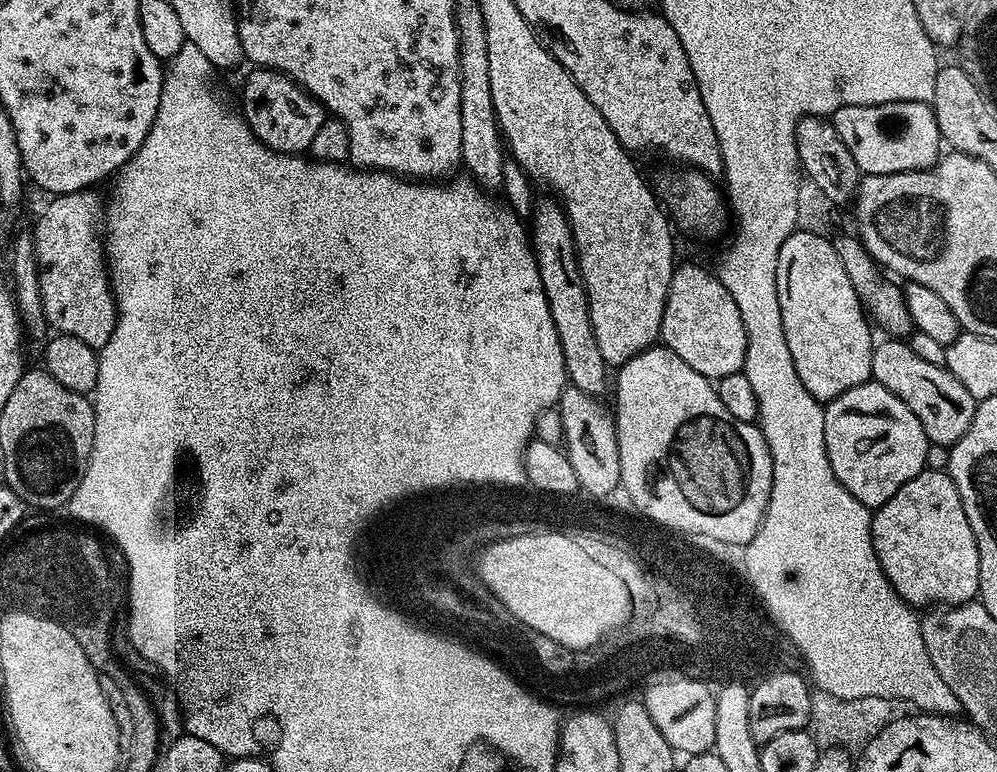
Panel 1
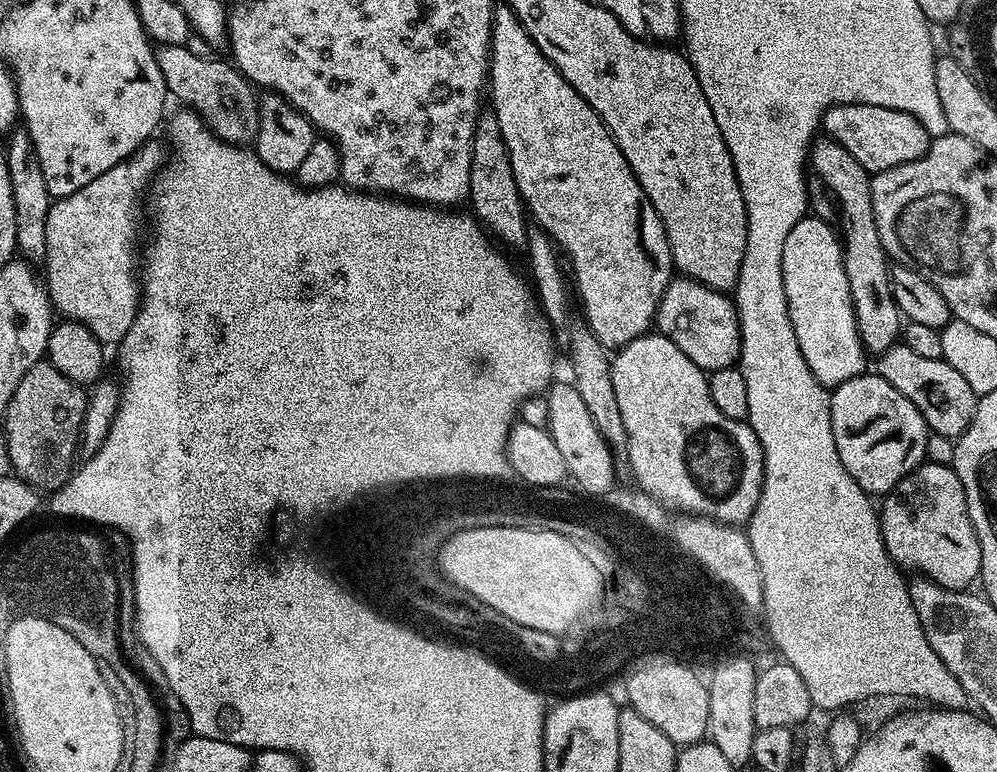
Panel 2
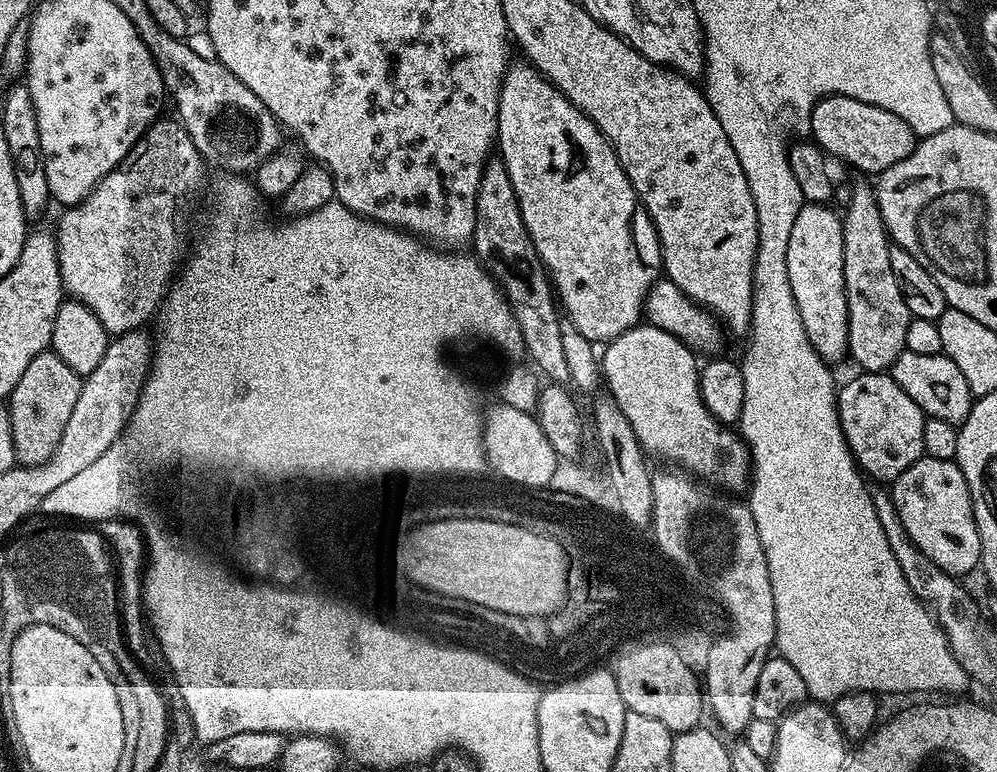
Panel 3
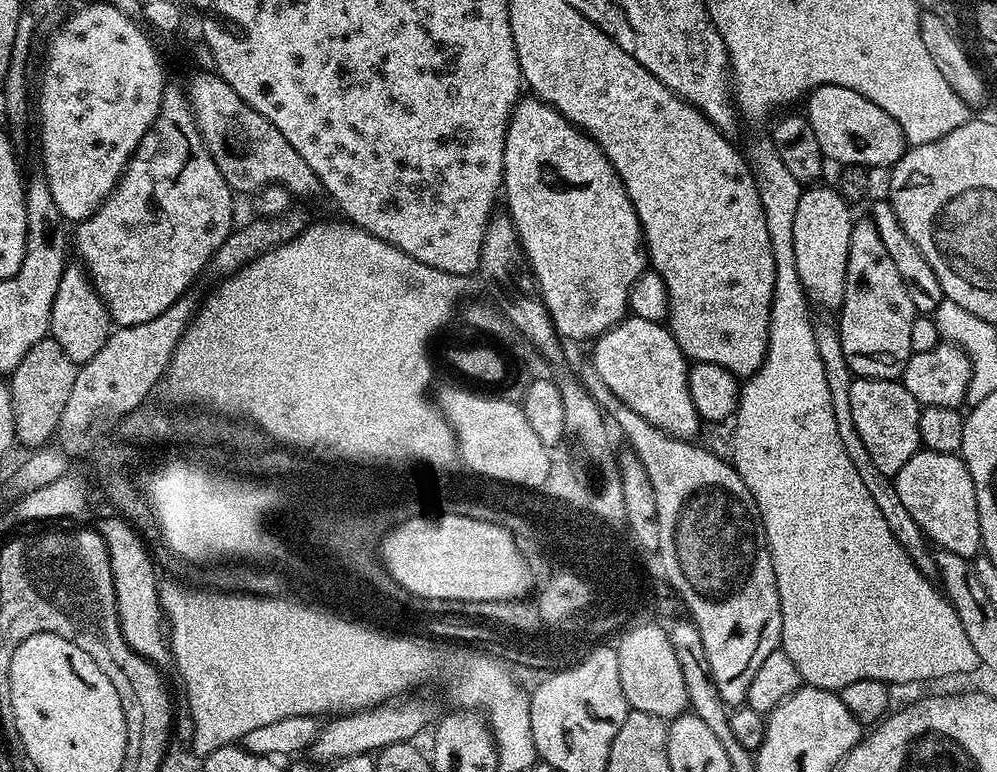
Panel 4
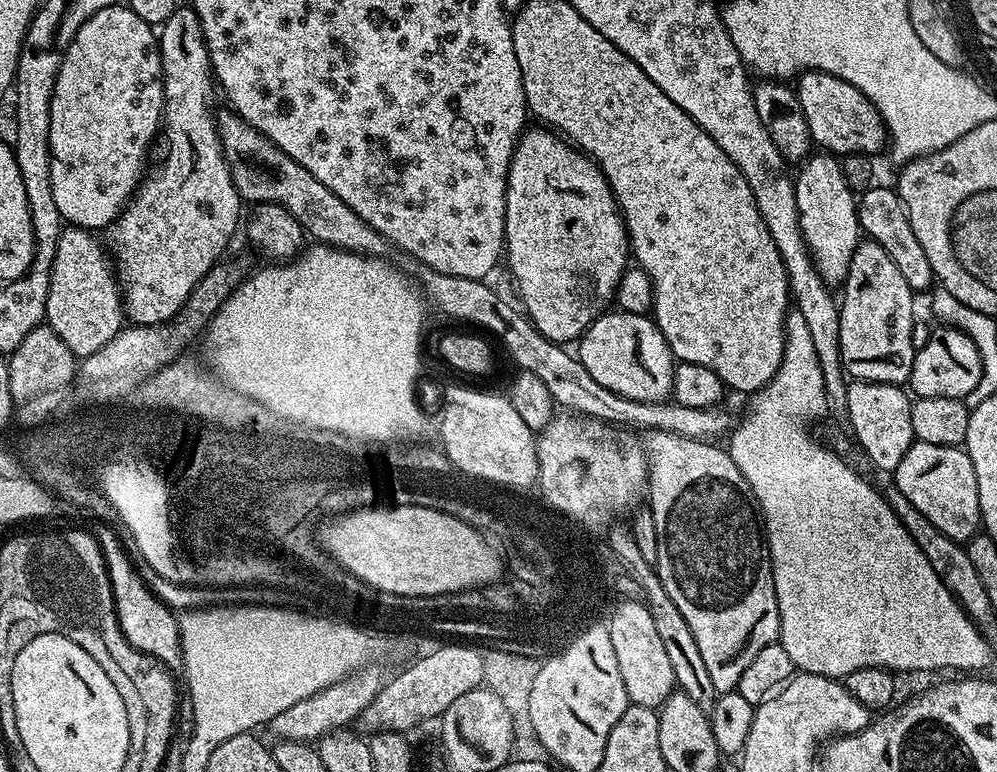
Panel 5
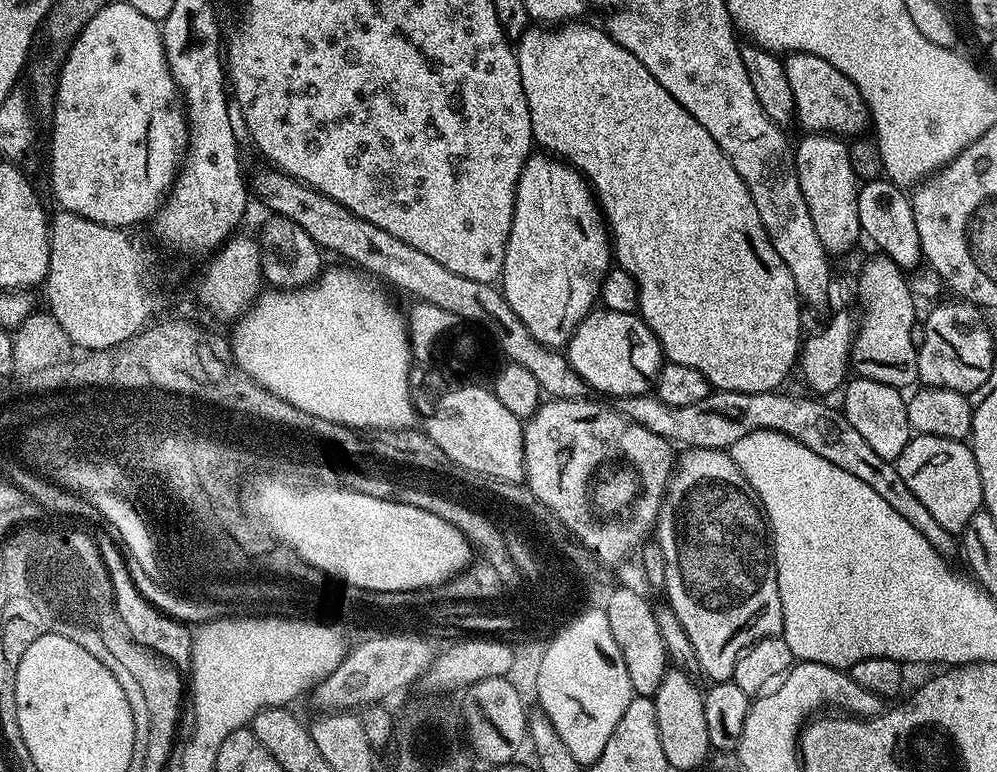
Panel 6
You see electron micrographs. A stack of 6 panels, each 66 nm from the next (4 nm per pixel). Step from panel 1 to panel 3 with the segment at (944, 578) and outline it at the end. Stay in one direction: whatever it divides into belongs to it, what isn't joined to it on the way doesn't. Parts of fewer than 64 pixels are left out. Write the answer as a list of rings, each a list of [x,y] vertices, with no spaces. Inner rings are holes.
[[[923,455],[919,460],[905,470],[897,480],[891,481],[890,491],[892,501],[898,510],[898,518],[902,518],[902,526],[906,534],[918,546],[930,562],[934,562],[943,572],[949,576],[964,578],[964,575],[980,564],[980,535],[974,518],[974,506],[970,498],[970,490],[966,486],[966,478],[962,474],[959,464],[955,460],[943,460],[942,458],[930,458]]]

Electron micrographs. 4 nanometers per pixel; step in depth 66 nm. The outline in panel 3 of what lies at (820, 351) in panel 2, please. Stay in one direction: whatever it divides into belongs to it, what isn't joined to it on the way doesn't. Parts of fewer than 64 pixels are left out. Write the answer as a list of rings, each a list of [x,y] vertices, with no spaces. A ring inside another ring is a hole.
[[[805,203],[804,208],[800,208],[796,212],[796,217],[792,220],[792,225],[788,228],[788,241],[783,241],[782,244],[782,272],[788,275],[788,284],[792,287],[792,296],[796,299],[796,308],[800,311],[800,320],[798,319],[799,327],[802,329],[803,335],[809,338],[817,338],[816,336],[828,336],[831,332],[845,331],[848,322],[848,306],[847,303],[842,299],[844,295],[844,263],[842,262],[842,226],[844,221],[839,211],[835,212],[832,206],[825,206],[822,204],[809,204]]]

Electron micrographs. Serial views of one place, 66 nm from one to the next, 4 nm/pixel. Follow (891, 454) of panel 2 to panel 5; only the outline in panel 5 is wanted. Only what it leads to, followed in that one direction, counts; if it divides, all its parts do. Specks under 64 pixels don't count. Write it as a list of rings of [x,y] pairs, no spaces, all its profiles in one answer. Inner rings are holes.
[[[852,380],[848,385],[848,393],[850,394],[850,414],[847,418],[847,423],[849,425],[852,424],[852,428],[850,427],[851,435],[854,437],[855,443],[857,445],[860,444],[864,447],[864,452],[869,456],[870,459],[873,460],[874,463],[877,464],[878,467],[881,468],[882,471],[891,473],[898,466],[898,462],[902,462],[902,458],[906,454],[906,450],[910,450],[910,446],[914,442],[914,426],[910,426],[910,414],[912,413],[912,400],[910,399],[909,393],[905,391],[903,387],[894,385],[894,384],[871,384],[870,382],[866,382],[865,380]]]

